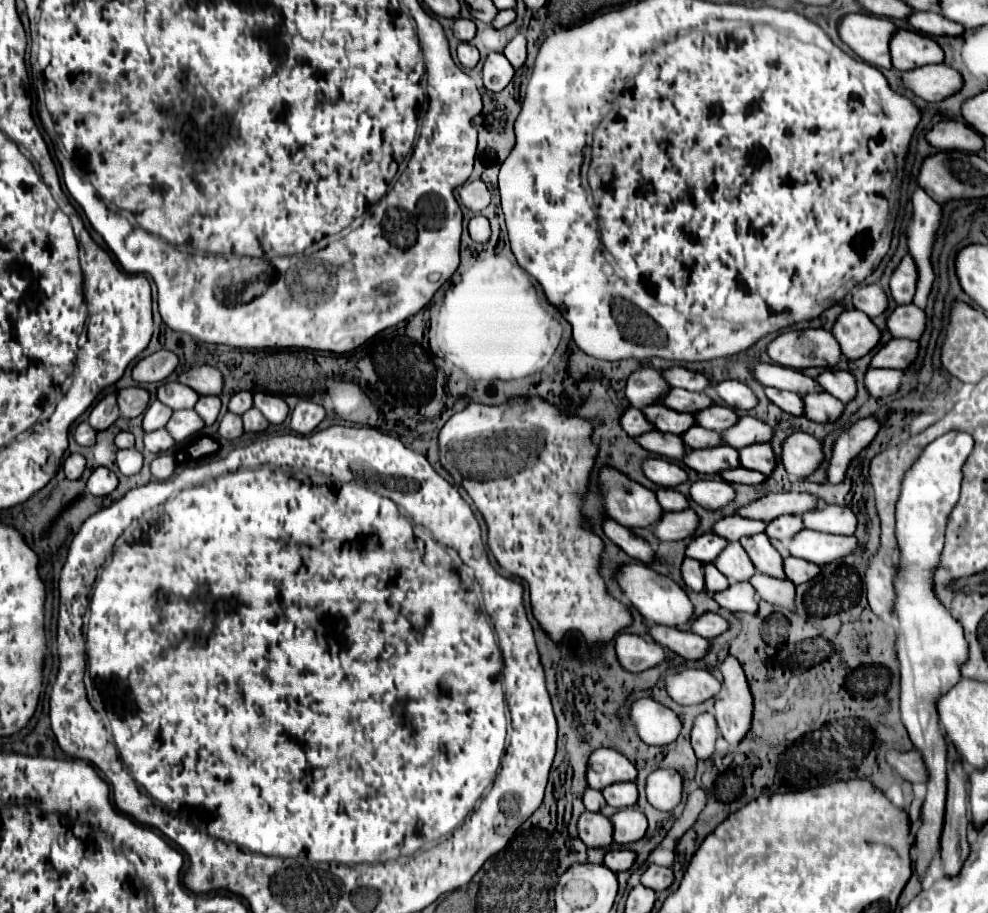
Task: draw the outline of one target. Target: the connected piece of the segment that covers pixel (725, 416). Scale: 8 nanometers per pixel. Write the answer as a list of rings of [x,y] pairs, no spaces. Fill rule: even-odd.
[[[714,405],[714,407],[708,407],[700,413],[694,415],[696,417],[696,423],[702,425],[704,429],[712,429],[712,431],[726,431],[730,429],[740,417],[734,409],[730,407],[720,407],[720,405]]]

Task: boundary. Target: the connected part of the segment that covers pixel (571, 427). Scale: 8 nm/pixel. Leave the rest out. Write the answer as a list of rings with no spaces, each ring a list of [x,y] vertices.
[[[518,395],[504,405],[470,403],[440,429],[438,449],[442,467],[468,491],[484,517],[490,553],[504,571],[528,583],[532,613],[554,643],[560,643],[568,631],[582,631],[586,645],[592,651],[600,651],[618,631],[632,625],[632,611],[604,591],[600,575],[604,541],[582,515],[582,499],[588,493],[590,473],[598,455],[588,419],[564,415],[540,395]]]

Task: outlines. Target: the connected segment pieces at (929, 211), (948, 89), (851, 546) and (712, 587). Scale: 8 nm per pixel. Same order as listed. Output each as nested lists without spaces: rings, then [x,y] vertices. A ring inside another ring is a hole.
[[[918,189],[914,193],[912,205],[914,205],[914,219],[908,227],[908,249],[916,259],[916,265],[920,271],[920,283],[914,295],[914,305],[926,309],[926,301],[928,301],[932,283],[936,279],[934,267],[932,267],[932,247],[936,241],[936,231],[940,227],[942,207],[934,203],[924,193],[924,189]]]
[[[924,65],[914,71],[906,71],[902,77],[910,91],[932,103],[956,95],[964,85],[962,75],[948,65]]]
[[[804,529],[794,539],[790,539],[786,547],[792,557],[800,557],[816,565],[828,565],[854,553],[858,549],[858,539]]]
[[[706,563],[704,565],[704,575],[706,575],[706,591],[710,591],[710,593],[724,591],[730,585],[728,579],[712,563]]]

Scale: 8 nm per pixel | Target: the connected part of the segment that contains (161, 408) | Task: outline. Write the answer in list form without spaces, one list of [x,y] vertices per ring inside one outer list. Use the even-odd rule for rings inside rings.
[[[154,401],[144,413],[144,431],[150,433],[150,431],[156,431],[156,429],[162,429],[170,421],[172,413],[174,411],[170,407],[166,407],[160,401]]]

